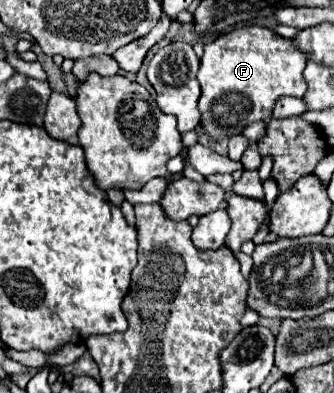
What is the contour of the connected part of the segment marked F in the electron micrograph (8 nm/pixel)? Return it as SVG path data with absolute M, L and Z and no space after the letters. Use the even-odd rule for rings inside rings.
M252 25L222 33L206 45L200 59L198 81L202 97L198 109L202 115L202 129L212 139L240 135L250 123L268 119L278 97L290 95L302 99L306 93L306 83L302 79L304 67L306 55L298 51L290 39L266 27Z

